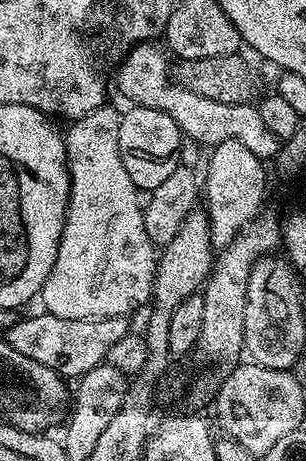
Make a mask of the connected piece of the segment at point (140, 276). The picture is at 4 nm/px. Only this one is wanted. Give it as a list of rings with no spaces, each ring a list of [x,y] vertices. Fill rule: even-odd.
[[[102,106],[91,110],[86,116],[80,116],[78,120],[72,121],[68,126],[69,132],[64,133],[65,159],[69,166],[69,209],[65,211],[65,229],[61,235],[61,241],[57,247],[57,257],[51,266],[51,274],[45,280],[44,286],[39,293],[39,300],[45,303],[44,311],[51,316],[59,318],[71,318],[72,320],[102,320],[108,316],[129,316],[136,308],[141,308],[150,303],[153,294],[153,276],[157,272],[158,253],[147,238],[145,229],[145,209],[139,190],[131,182],[131,174],[127,174],[127,166],[123,166],[123,158],[119,150],[119,126],[121,125],[122,113],[116,112],[110,106]]]

